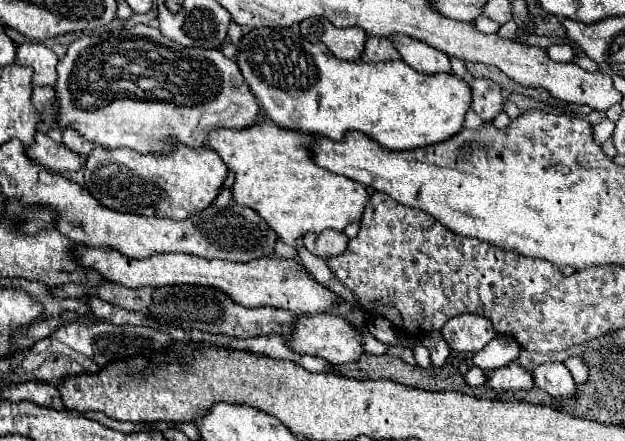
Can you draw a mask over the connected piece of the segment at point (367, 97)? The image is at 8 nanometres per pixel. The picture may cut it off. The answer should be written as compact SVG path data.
M252 29L238 43L238 67L250 85L252 93L260 101L266 115L280 127L292 131L322 135L328 139L344 139L346 129L358 129L392 151L416 149L436 145L454 137L462 127L472 103L470 85L452 73L424 75L414 71L402 59L362 63L336 59L322 43L306 41L298 29Z

